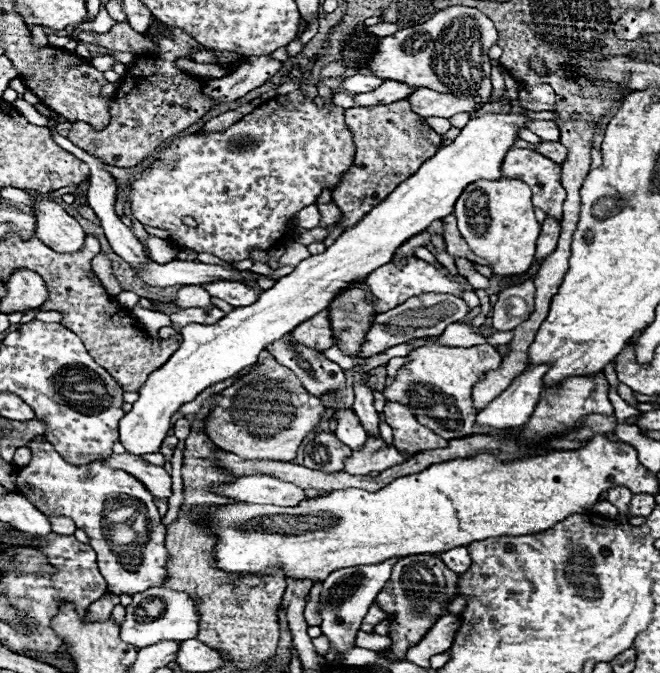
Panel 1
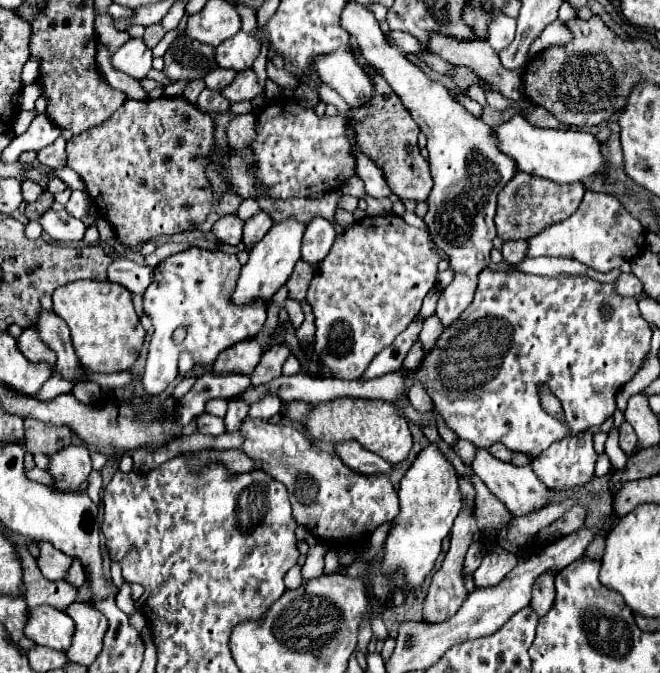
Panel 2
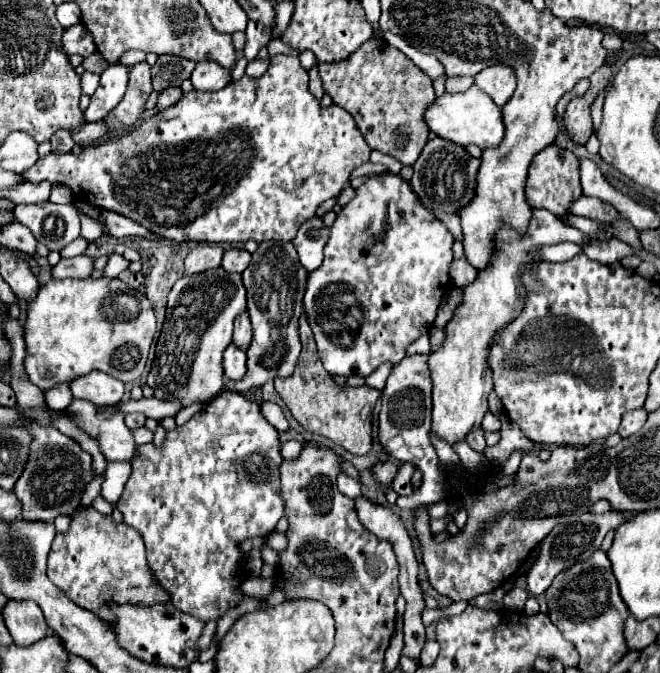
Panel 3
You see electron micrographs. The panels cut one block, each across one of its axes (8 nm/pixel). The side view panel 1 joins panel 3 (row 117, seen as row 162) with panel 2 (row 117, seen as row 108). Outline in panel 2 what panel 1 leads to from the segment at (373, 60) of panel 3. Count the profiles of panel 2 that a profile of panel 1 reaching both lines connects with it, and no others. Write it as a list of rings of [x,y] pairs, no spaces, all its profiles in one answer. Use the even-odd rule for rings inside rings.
[[[372,74],[374,92],[372,96],[358,106],[352,106],[348,116],[352,116],[352,124],[356,124],[356,146],[382,170],[388,188],[398,198],[410,200],[426,200],[432,190],[432,178],[428,162],[422,158],[418,148],[420,128],[406,112],[402,100],[392,92],[388,82],[380,74]]]

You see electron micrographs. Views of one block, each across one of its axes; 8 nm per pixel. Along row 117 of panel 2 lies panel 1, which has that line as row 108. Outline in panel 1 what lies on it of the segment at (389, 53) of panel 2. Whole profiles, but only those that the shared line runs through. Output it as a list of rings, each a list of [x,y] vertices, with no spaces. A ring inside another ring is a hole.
[[[416,88],[408,96],[408,102],[412,104],[412,110],[422,118],[432,118],[432,116],[450,118],[458,112],[474,114],[476,104],[478,104],[476,98],[456,98],[450,94],[434,92],[430,88]]]

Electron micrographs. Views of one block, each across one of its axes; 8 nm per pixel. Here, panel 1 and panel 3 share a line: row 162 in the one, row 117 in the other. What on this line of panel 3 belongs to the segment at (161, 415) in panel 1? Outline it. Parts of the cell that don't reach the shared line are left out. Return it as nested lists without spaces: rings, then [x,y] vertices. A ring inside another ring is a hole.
[[[472,86],[470,90],[466,90],[462,94],[444,92],[442,96],[438,96],[426,108],[424,122],[436,136],[450,140],[454,144],[460,144],[460,146],[476,144],[478,148],[486,150],[486,148],[500,144],[500,140],[504,138],[504,122],[502,122],[500,108],[492,100],[488,100],[488,96],[484,92],[480,92],[480,88],[476,88],[476,86]]]

